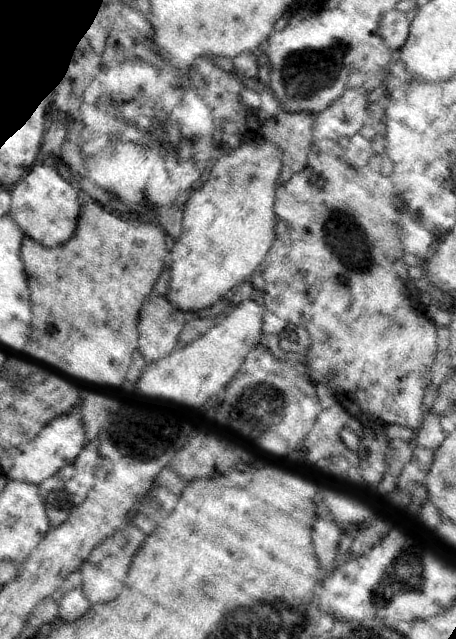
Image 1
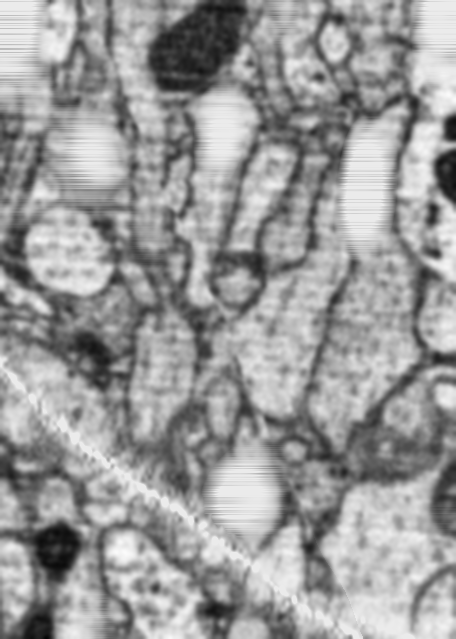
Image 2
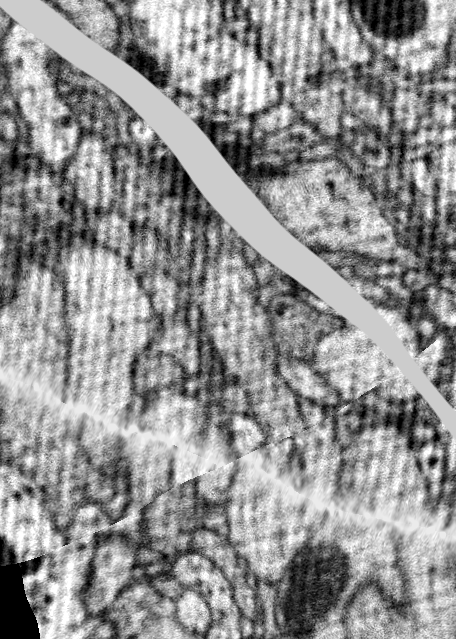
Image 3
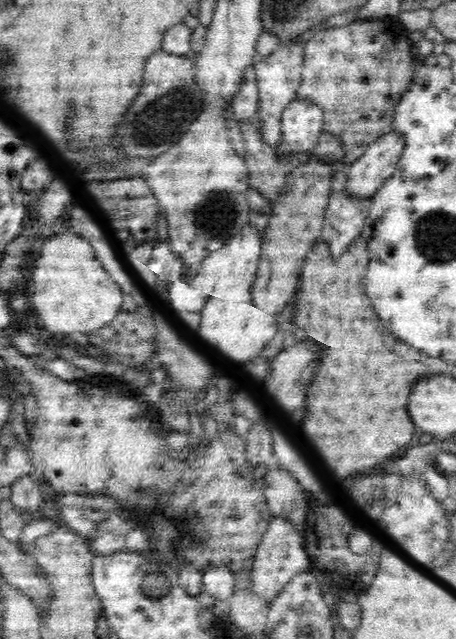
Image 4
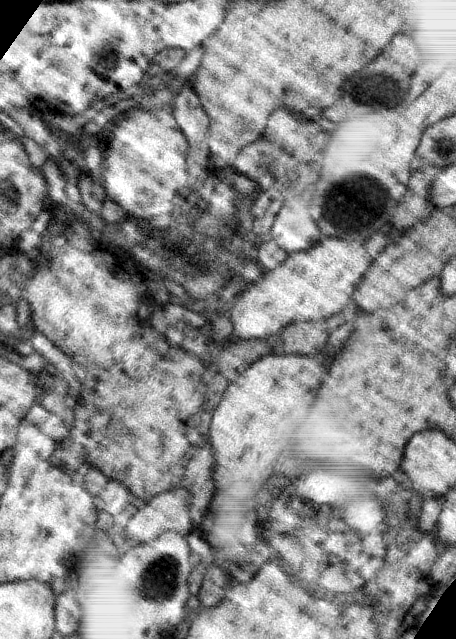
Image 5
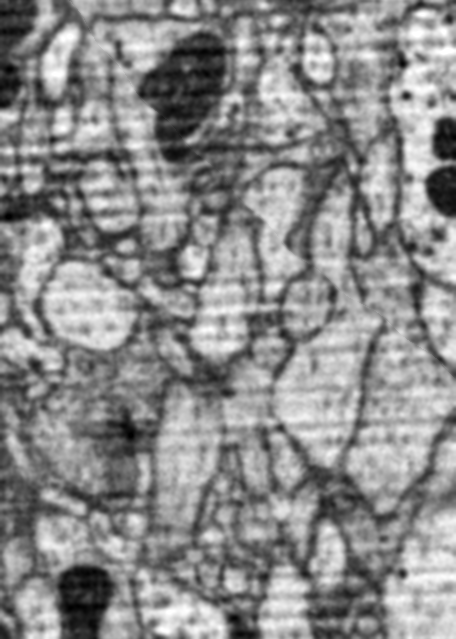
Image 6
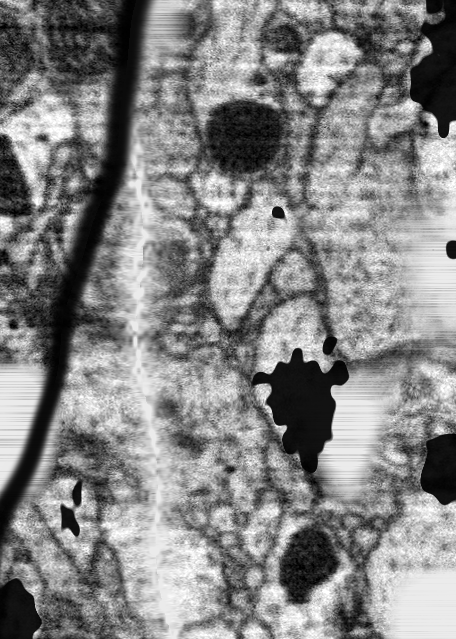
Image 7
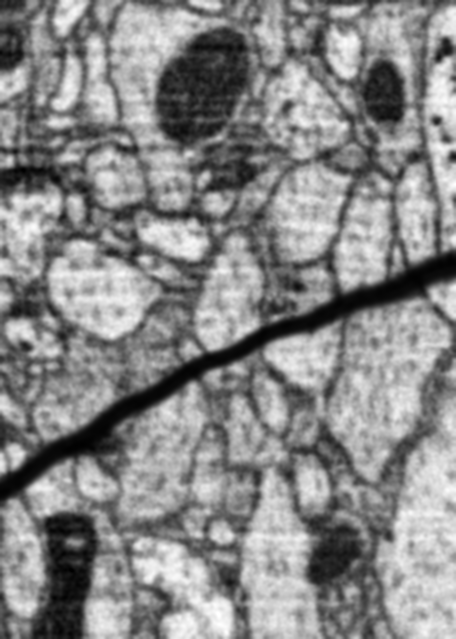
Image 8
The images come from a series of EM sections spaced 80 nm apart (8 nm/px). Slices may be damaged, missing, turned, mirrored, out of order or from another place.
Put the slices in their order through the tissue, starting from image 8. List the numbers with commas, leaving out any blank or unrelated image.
8, 6, 2, 3, 4, 5, 7, 1

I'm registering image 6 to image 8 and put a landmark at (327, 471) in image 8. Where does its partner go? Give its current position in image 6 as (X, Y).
(337, 519)

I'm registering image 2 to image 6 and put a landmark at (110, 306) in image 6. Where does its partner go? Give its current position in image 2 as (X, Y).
(94, 258)

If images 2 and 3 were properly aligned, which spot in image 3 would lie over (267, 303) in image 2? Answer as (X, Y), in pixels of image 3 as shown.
(128, 364)

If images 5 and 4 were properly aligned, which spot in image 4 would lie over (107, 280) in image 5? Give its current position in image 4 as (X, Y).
(99, 403)

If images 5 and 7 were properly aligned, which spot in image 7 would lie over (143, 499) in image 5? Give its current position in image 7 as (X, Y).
(246, 503)

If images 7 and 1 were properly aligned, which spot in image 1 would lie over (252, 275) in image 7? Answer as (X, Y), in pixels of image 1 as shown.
(198, 353)

